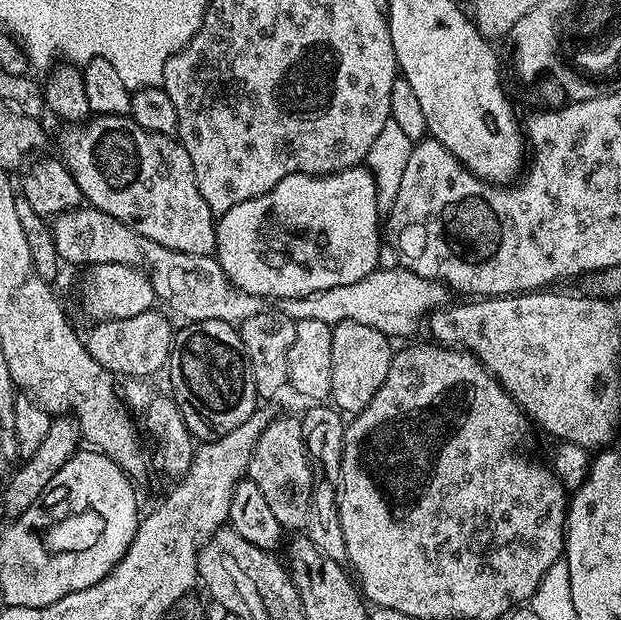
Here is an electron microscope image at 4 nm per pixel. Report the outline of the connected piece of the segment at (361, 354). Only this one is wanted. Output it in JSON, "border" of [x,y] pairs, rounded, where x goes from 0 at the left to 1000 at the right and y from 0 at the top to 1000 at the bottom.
{"border":[[[559,516],[536,527],[533,542],[533,648],[541,660],[567,671],[578,666],[591,652],[597,652],[597,639],[610,632],[617,613],[623,613],[623,594],[636,569],[628,547],[604,529],[591,529],[591,523],[572,523],[572,516]]]}

